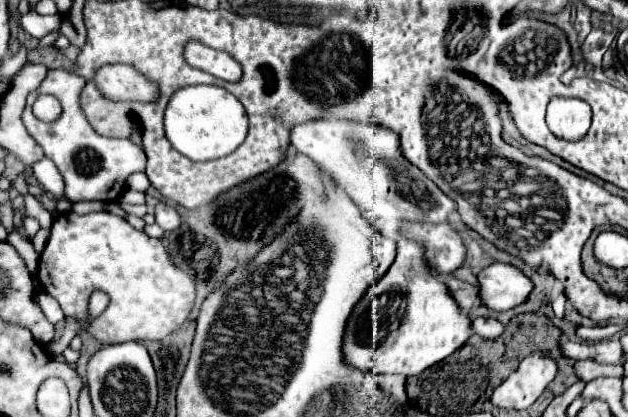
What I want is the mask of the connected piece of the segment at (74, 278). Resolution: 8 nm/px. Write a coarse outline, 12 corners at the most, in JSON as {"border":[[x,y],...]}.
{"border":[[107,211],[57,215],[37,279],[105,345],[163,339],[195,281]]}

